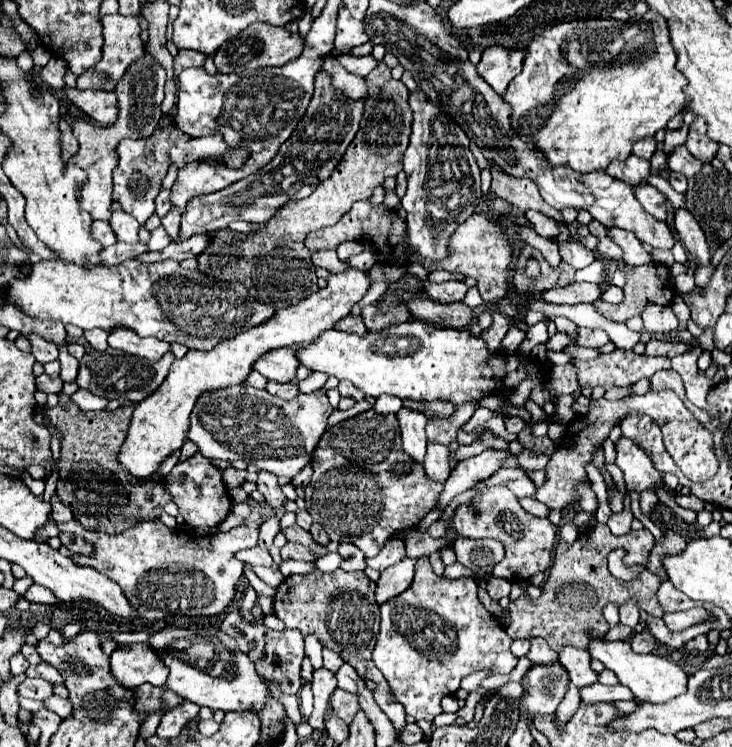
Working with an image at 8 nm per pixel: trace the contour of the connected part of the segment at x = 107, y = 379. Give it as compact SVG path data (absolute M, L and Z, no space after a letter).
M91 351L81 359L81 367L75 383L97 397L105 397L107 401L125 399L137 405L159 389L163 379L169 375L173 361L175 361L173 353L165 353L159 361L145 361L141 357L123 351Z

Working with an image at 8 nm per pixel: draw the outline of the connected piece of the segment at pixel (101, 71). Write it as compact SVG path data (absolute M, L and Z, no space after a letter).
M115 13L115 15L105 15L101 19L103 23L103 37L105 37L105 43L103 43L103 57L97 65L93 65L91 69L87 69L85 73L81 73L77 77L77 87L81 91L85 89L103 89L103 91L113 91L117 87L117 83L121 81L121 77L125 75L125 71L143 57L145 49L143 49L143 43L139 39L139 25L135 21L135 17L123 17L121 13Z

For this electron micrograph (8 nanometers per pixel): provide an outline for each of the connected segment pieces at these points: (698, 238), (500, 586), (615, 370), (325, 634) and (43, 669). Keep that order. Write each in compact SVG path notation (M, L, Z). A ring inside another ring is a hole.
M687 207L675 209L675 231L679 241L689 251L689 259L699 267L695 271L695 279L697 287L701 289L703 285L707 285L707 277L711 277L715 269L711 263L711 247L707 243L705 231L701 229L699 221L689 213Z
M491 577L491 581L487 581L487 593L491 599L501 599L507 597L511 591L511 583L507 579L499 579L499 577Z
M615 349L613 353L599 355L591 361L573 359L579 387L629 387L641 377L653 377L659 369L669 369L671 361L667 357L643 357L635 351Z
M337 569L333 573L309 573L309 575L291 575L287 577L275 595L275 615L285 623L285 627L299 629L303 635L315 633L323 647L339 653L343 661L353 665L353 669L363 679L371 679L377 683L373 689L375 701L391 719L393 727L401 731L405 721L405 709L395 695L391 693L389 685L381 671L375 667L371 653L377 643L379 633L379 605L375 603L375 583L363 571L343 571ZM343 639L343 643L339 643Z
M41 661L41 663L35 665L35 667L29 667L25 675L27 675L27 677L41 677L41 679L47 679L47 681L51 681L51 683L55 683L55 685L63 685L61 673L59 673L53 665L49 665L47 661Z

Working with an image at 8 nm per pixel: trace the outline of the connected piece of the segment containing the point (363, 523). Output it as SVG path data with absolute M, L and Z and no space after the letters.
M371 409L323 433L319 447L313 453L313 479L305 487L305 501L313 521L323 525L331 541L349 541L357 545L365 557L375 557L383 549L385 541L395 537L399 529L419 523L423 509L431 509L431 505L435 505L439 489L443 489L443 485L427 481L423 467L417 467L415 461L403 453L397 417L393 413L379 415Z

